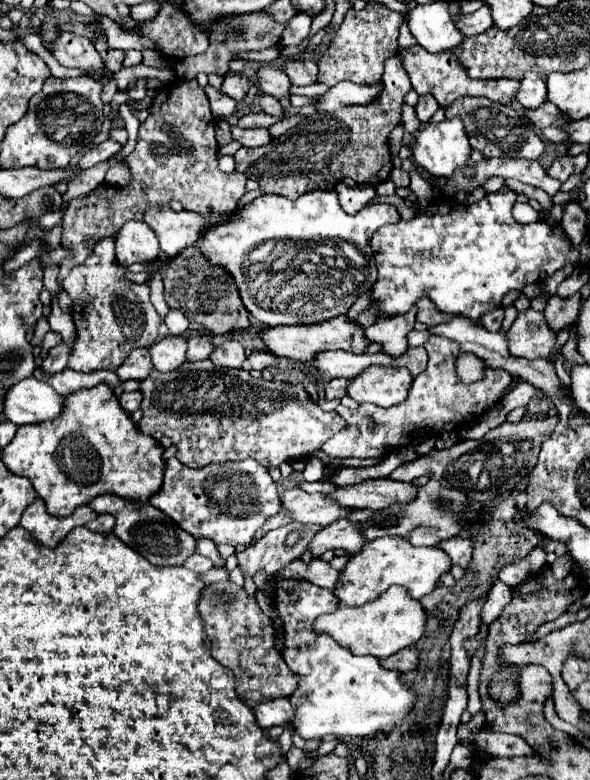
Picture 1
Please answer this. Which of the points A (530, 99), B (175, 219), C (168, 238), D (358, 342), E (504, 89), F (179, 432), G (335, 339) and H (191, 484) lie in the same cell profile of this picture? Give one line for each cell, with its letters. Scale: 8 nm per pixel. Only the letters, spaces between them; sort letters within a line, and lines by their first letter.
A
B C
D G
E
F
H

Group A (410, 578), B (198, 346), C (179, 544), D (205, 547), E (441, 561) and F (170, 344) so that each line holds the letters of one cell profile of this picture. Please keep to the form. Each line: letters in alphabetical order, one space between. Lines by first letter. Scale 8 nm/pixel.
A E
B
C
D
F

